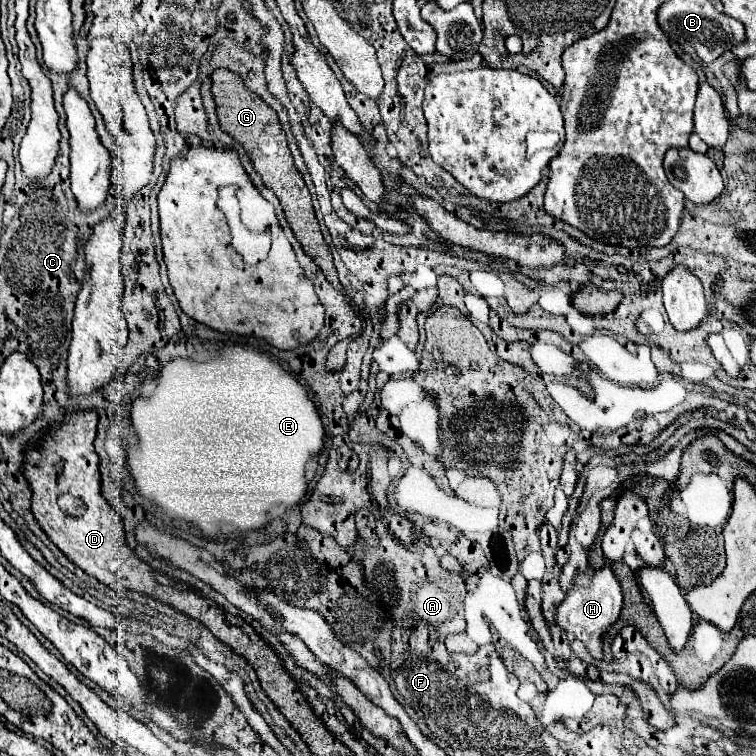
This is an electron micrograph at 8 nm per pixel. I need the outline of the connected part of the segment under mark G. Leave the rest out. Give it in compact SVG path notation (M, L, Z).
M214 70L214 74L212 74L212 94L214 94L214 100L216 100L220 126L236 142L240 142L244 146L250 160L254 162L256 172L262 176L264 184L276 192L276 196L278 196L278 200L284 208L286 220L288 220L296 240L300 242L302 250L322 268L328 282L336 290L344 292L344 288L338 280L336 268L334 268L334 258L328 250L328 244L322 238L322 232L320 232L320 226L318 226L318 220L316 220L316 214L314 214L314 208L312 208L312 198L310 198L308 186L306 186L302 174L294 166L294 158L288 150L288 140L286 140L286 134L282 132L276 110L270 108L266 102L262 102L260 96L250 92L248 86L244 86L242 78L238 74L232 74L230 70Z

